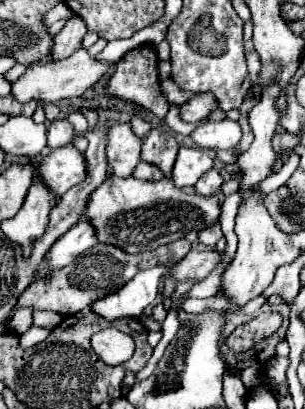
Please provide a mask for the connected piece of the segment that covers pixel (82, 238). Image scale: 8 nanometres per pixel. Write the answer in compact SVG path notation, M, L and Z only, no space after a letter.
M87 219L79 221L75 227L71 227L47 253L47 267L61 269L75 261L77 255L87 251L97 243L95 239L95 227L87 223Z

